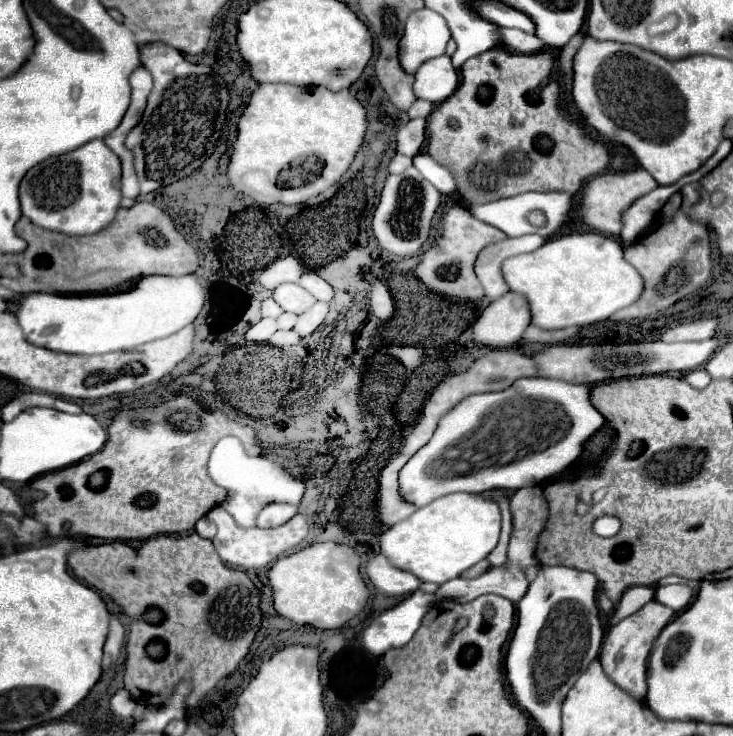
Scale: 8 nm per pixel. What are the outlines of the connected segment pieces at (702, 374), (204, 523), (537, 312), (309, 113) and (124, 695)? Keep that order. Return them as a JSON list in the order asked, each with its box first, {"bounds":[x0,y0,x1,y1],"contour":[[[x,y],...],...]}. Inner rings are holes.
[{"bounds":[686,368,710,388],"contour":[[[698,368],[698,370],[686,374],[686,382],[690,382],[694,388],[704,388],[710,384],[710,376],[704,368]]]},{"bounds":[194,516,216,538],"contour":[[[206,516],[204,518],[200,518],[198,522],[196,522],[196,526],[194,526],[194,530],[202,536],[202,538],[214,538],[214,534],[216,534],[216,526],[214,526],[214,522],[210,522]]]},{"bounds":[502,232,642,330],"contour":[[[596,232],[566,234],[544,242],[534,252],[510,256],[502,262],[502,276],[510,292],[526,296],[532,316],[530,324],[542,330],[606,320],[638,300],[638,292],[642,292],[642,278],[634,266],[626,264],[622,246],[614,238]]]},{"bounds":[228,84,366,204],"contour":[[[260,84],[238,118],[236,140],[228,162],[228,180],[240,194],[250,196],[256,204],[302,204],[334,186],[348,170],[366,132],[366,108],[348,92],[330,92],[322,86],[302,88],[292,84]]]},{"bounds":[110,688,136,718],"contour":[[[126,688],[118,690],[118,692],[112,696],[112,700],[110,700],[110,710],[112,710],[112,714],[118,716],[118,718],[128,718],[128,716],[132,716],[134,708],[136,708],[136,702],[132,700],[132,696],[130,696],[130,692],[128,692]]]}]

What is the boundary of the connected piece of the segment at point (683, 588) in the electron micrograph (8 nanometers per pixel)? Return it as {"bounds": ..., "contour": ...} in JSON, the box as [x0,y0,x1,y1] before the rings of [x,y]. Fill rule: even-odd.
{"bounds":[656,584,694,612],"contour":[[[668,584],[656,588],[656,600],[676,612],[686,608],[692,598],[694,598],[694,590],[688,584]]]}

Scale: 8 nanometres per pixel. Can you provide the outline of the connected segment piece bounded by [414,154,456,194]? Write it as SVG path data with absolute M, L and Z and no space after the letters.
M428 154L414 156L414 166L428 182L434 184L434 188L438 192L448 192L448 194L456 192L456 182L454 182L450 170L446 170L444 166L440 166L434 160L430 160Z

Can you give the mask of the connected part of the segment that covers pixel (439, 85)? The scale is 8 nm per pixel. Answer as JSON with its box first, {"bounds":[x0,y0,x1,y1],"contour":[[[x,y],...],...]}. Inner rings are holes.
{"bounds":[414,56,458,104],"contour":[[[438,56],[424,62],[414,74],[414,94],[418,100],[432,104],[444,102],[458,86],[458,74],[448,56]]]}

